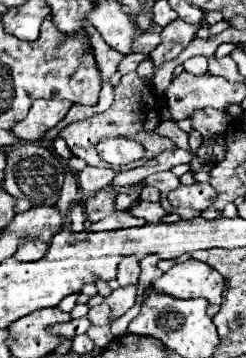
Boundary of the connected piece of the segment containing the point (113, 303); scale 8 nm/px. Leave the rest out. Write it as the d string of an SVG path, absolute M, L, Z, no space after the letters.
M135 285L119 287L109 297L95 295L91 301L87 301L87 305L93 307L93 305L99 305L99 303L107 303L113 309L113 321L115 321L115 319L119 319L121 315L125 315L135 305L135 293L137 293L137 287Z

